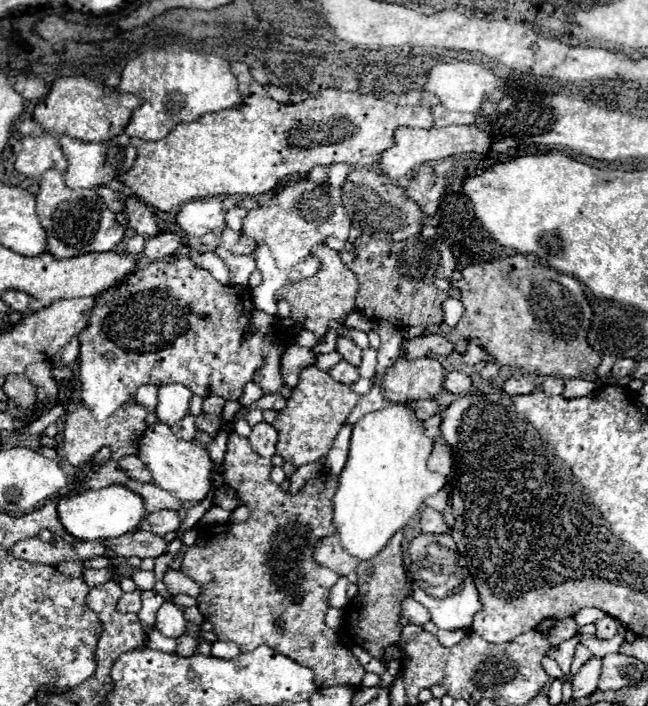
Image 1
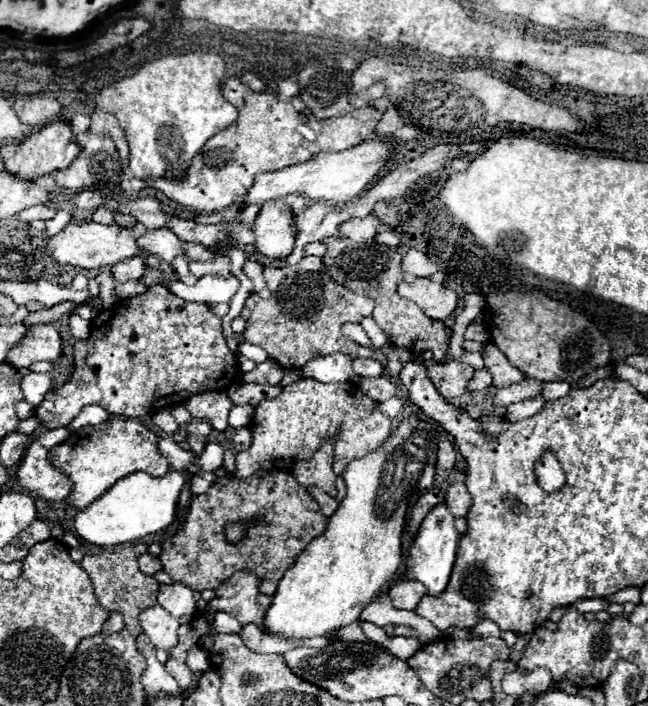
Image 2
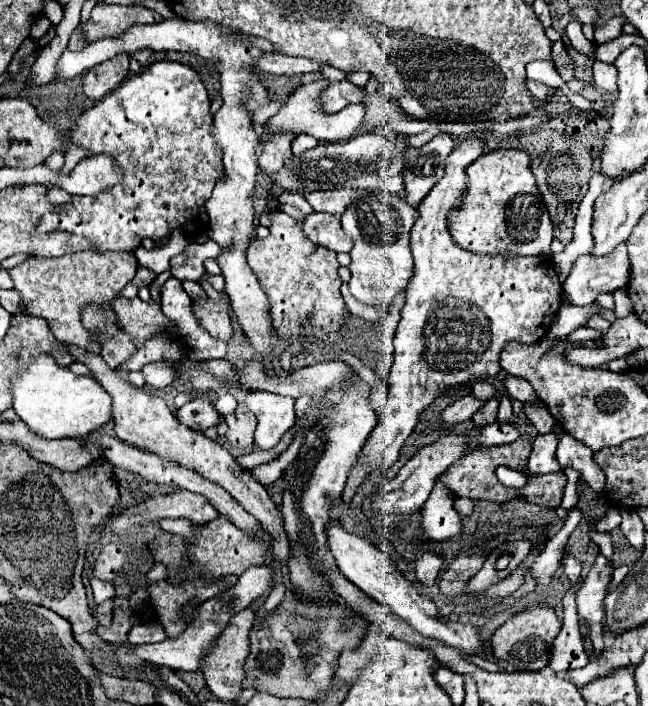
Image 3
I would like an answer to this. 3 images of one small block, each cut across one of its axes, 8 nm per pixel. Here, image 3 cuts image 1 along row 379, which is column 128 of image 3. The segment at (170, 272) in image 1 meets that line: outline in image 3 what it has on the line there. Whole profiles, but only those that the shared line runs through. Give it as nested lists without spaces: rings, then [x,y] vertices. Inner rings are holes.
[[[154,62],[142,74],[124,80],[114,92],[96,102],[92,108],[84,110],[74,126],[66,132],[70,144],[88,150],[88,156],[108,154],[122,170],[122,182],[114,188],[98,192],[96,196],[72,196],[56,212],[48,212],[40,218],[40,232],[64,230],[76,236],[84,236],[92,242],[92,250],[98,252],[134,252],[142,238],[162,240],[168,232],[184,228],[186,216],[186,236],[198,236],[210,230],[210,220],[206,212],[206,202],[212,196],[216,180],[224,176],[222,152],[214,148],[212,138],[212,114],[210,96],[198,74],[178,62]]]

